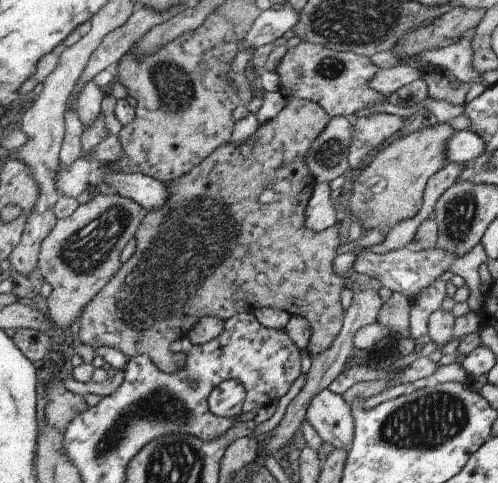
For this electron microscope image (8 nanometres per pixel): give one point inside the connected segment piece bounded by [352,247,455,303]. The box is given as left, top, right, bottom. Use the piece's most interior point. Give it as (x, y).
(408, 272)

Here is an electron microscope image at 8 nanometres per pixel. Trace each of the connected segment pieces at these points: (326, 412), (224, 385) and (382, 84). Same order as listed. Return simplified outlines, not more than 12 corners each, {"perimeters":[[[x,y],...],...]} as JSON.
{"perimeters":[[[340,394],[311,397],[304,419],[335,449],[352,440],[354,422]],[[235,379],[220,382],[206,398],[211,414],[235,417],[244,388]],[[413,67],[378,71],[366,85],[387,96],[420,78]]]}

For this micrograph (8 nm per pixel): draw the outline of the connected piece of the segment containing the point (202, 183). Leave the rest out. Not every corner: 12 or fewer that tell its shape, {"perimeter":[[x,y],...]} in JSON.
{"perimeter":[[287,98],[162,183],[79,340],[145,354],[197,318],[343,327],[335,228],[304,227],[329,119]]}

